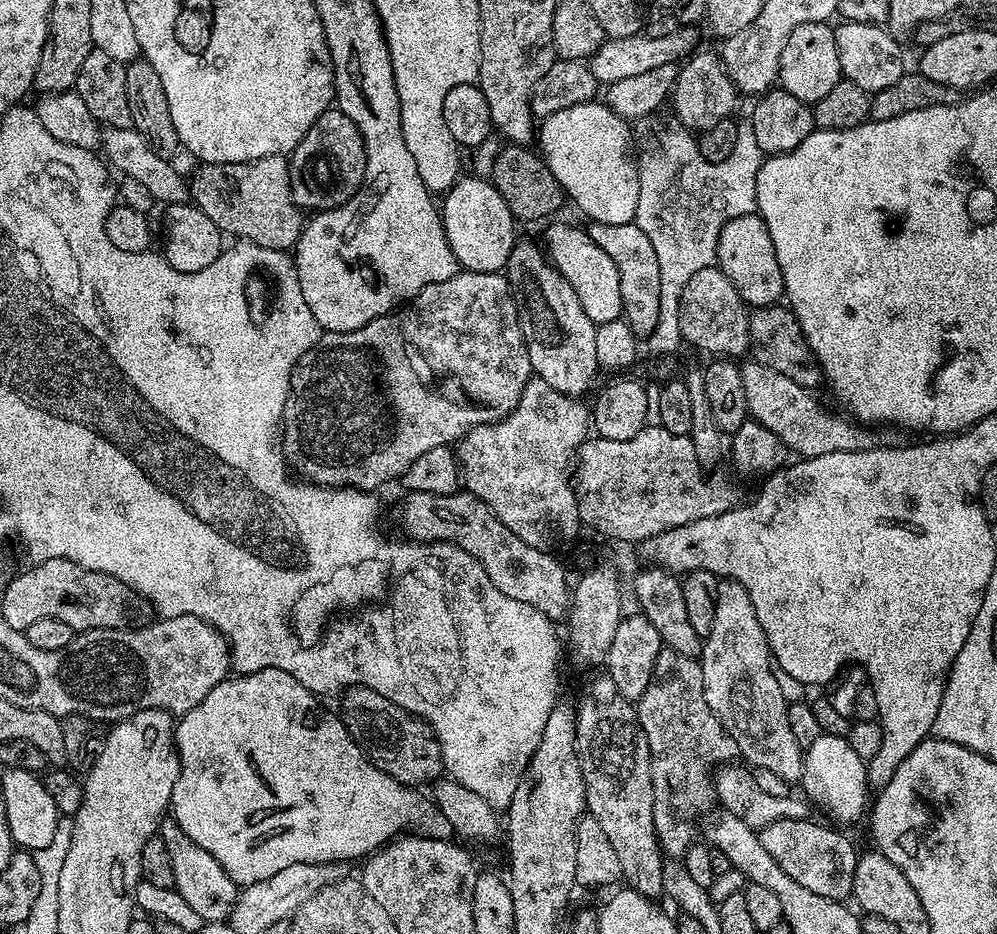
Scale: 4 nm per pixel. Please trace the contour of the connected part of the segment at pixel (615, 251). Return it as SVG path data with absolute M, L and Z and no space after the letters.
M592 222L587 225L586 230L590 234L590 238L594 238L594 242L598 242L598 246L602 246L602 250L606 250L606 254L610 254L614 266L618 266L618 278L622 286L622 306L624 307L622 319L628 323L630 330L634 330L636 337L646 338L652 333L654 326L658 326L660 319L658 254L654 254L654 245L650 243L650 238L646 238L646 234L642 234L642 230L635 222L630 224L598 224Z

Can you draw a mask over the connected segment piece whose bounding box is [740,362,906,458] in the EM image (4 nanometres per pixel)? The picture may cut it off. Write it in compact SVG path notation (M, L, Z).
M747 363L740 364L740 374L749 417L766 426L766 430L778 434L789 453L807 458L818 454L898 448L905 443L906 436L903 431L892 426L869 426L839 411L831 412L826 405L819 404L812 397L815 395L809 389L798 386L798 382L786 378L786 374L778 374L778 370L770 370L770 366Z

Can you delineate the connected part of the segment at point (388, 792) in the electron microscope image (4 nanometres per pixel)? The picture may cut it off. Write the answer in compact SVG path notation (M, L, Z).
M258 670L257 672L246 672L243 674L229 675L227 680L222 681L194 710L190 710L186 715L179 717L178 723L174 728L176 737L176 752L180 755L180 773L178 782L174 786L172 803L170 805L170 816L202 846L209 854L214 854L230 874L230 878L238 886L262 882L262 878L274 878L274 874L286 870L286 866L298 866L298 862L307 864L334 864L337 862L349 862L356 860L359 856L368 858L377 850L384 847L385 844L397 839L401 835L403 828L416 828L415 830L421 836L427 836L430 840L447 841L453 835L452 826L446 820L442 812L431 799L419 796L415 787L407 784L399 784L394 777L386 774L379 766L372 763L358 745L354 738L346 730L344 721L340 719L335 711L327 712L319 704L317 693L311 692L298 678L286 674L286 670Z

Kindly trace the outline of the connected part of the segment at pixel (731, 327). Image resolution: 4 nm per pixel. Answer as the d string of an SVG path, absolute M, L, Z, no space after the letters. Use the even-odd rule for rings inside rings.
M719 266L698 270L698 274L694 274L690 282L686 282L686 290L682 290L680 335L685 345L693 344L704 352L712 352L708 354L715 354L720 358L740 358L740 355L748 352L749 315L750 309L738 290L734 290L734 282L726 278Z

